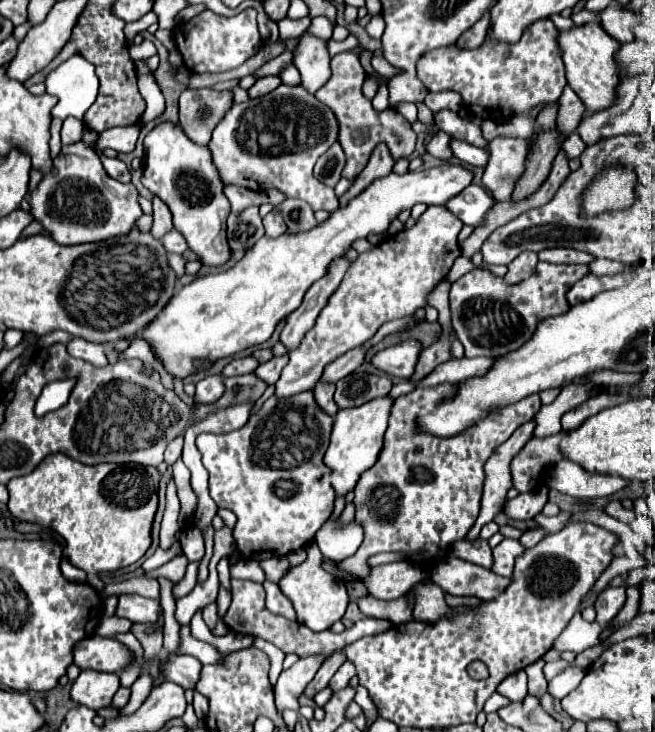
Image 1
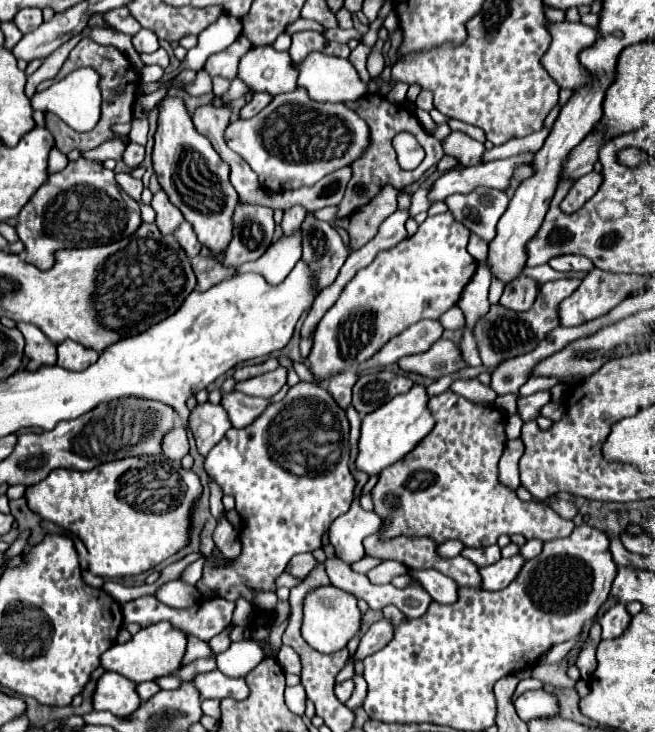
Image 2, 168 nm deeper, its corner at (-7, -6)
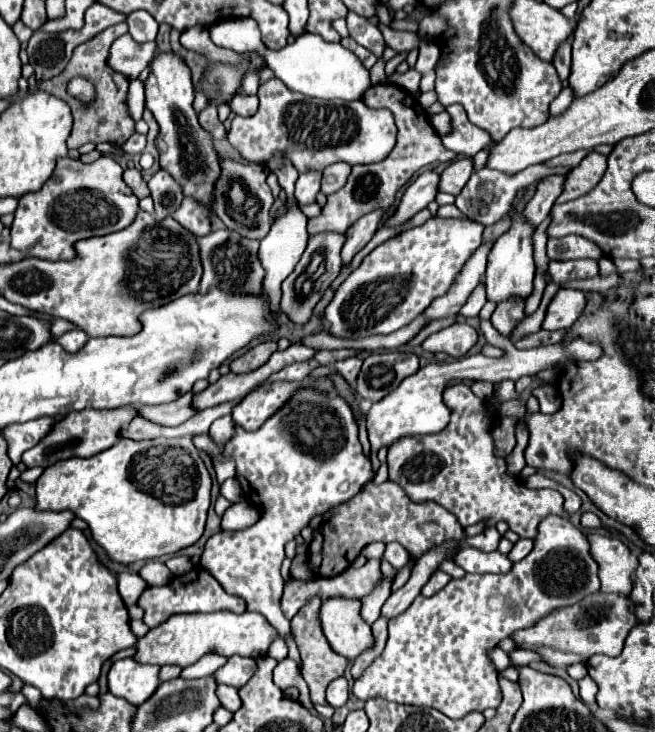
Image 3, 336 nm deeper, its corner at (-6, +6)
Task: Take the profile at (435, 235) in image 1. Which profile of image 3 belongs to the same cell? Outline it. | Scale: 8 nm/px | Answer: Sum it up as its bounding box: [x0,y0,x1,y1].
[326,216,482,340]

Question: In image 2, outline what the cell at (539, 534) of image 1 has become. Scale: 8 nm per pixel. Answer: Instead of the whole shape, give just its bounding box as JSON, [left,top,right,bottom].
[519,540,543,560]

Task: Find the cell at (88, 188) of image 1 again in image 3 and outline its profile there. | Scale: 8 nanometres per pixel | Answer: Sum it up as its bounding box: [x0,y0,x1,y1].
[12,156,138,260]

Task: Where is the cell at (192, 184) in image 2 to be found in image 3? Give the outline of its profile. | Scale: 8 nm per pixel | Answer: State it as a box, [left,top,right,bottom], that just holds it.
[146,52,220,210]

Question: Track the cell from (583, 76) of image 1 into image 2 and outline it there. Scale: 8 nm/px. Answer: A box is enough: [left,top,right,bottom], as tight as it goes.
[541,20,597,90]

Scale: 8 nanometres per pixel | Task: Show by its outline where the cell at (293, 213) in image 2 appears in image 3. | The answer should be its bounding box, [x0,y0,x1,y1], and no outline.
[294,172,320,206]

